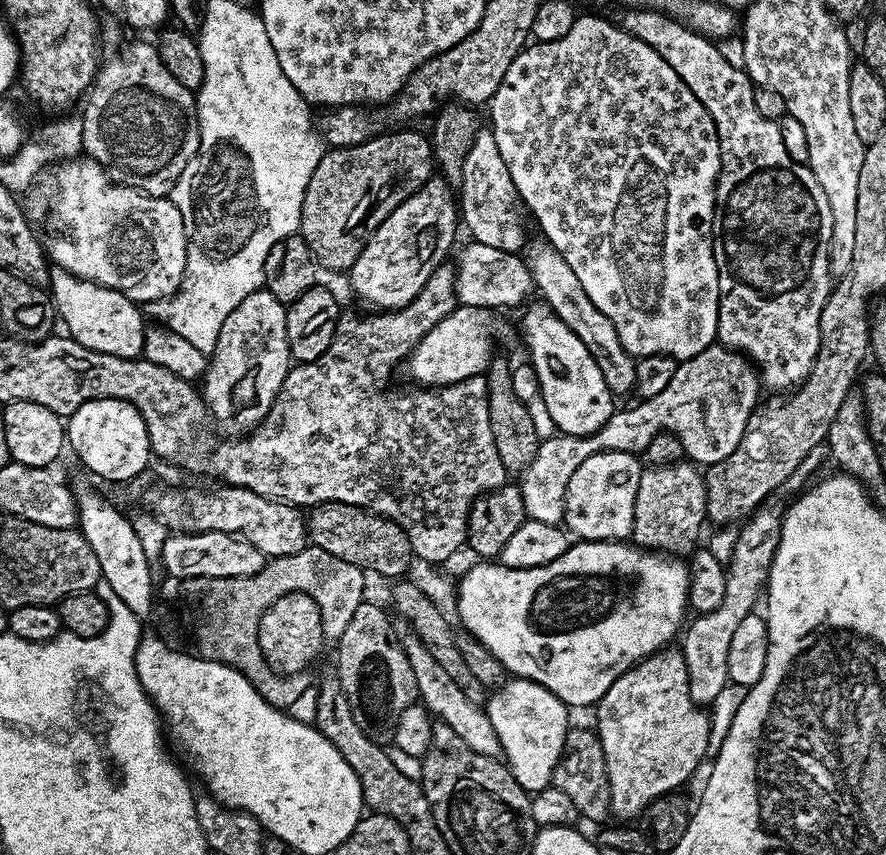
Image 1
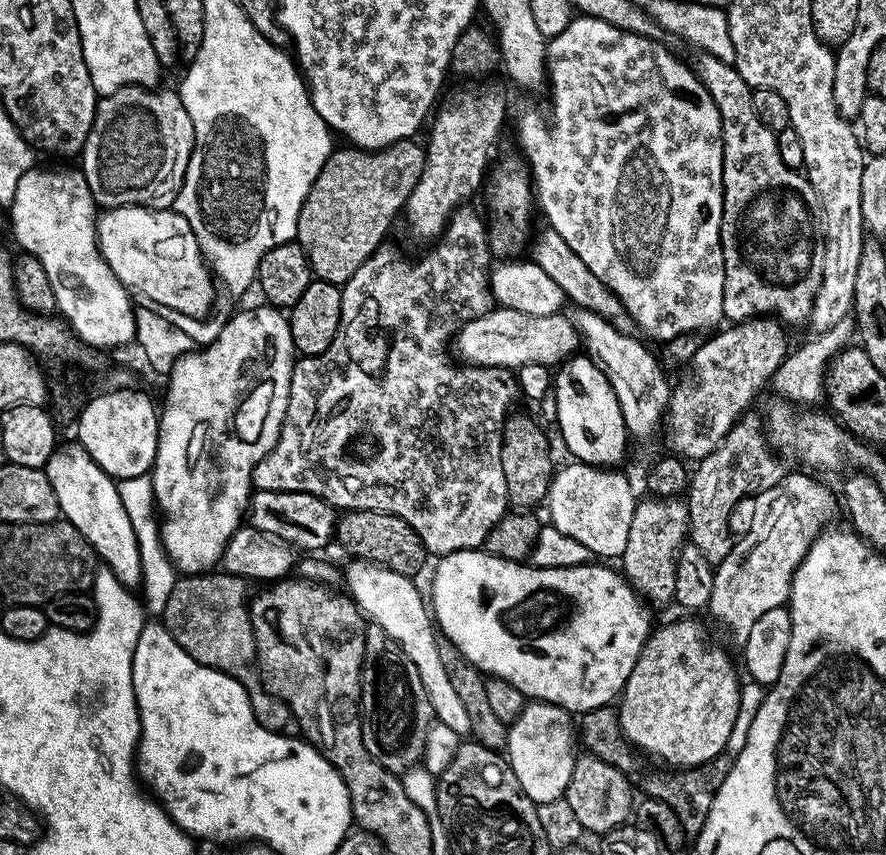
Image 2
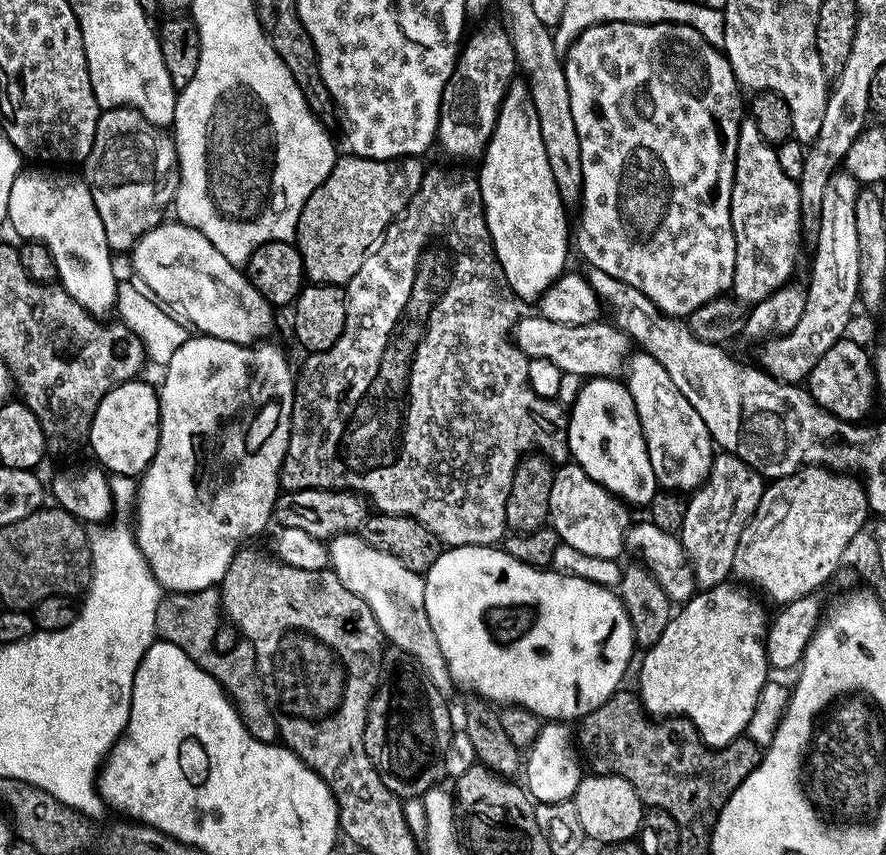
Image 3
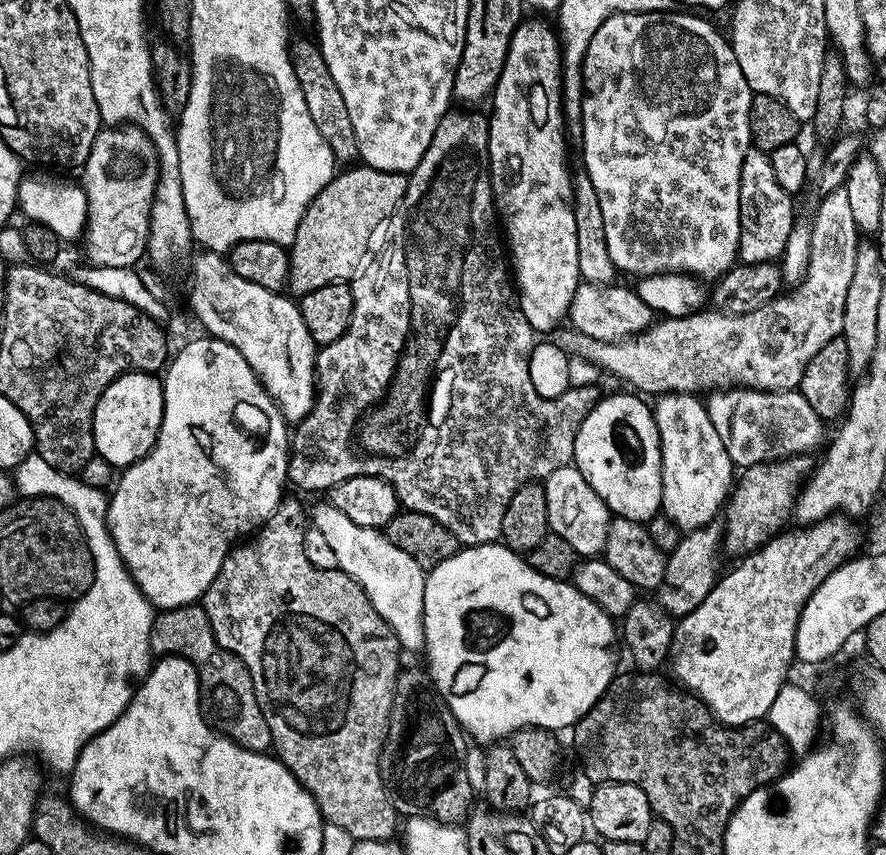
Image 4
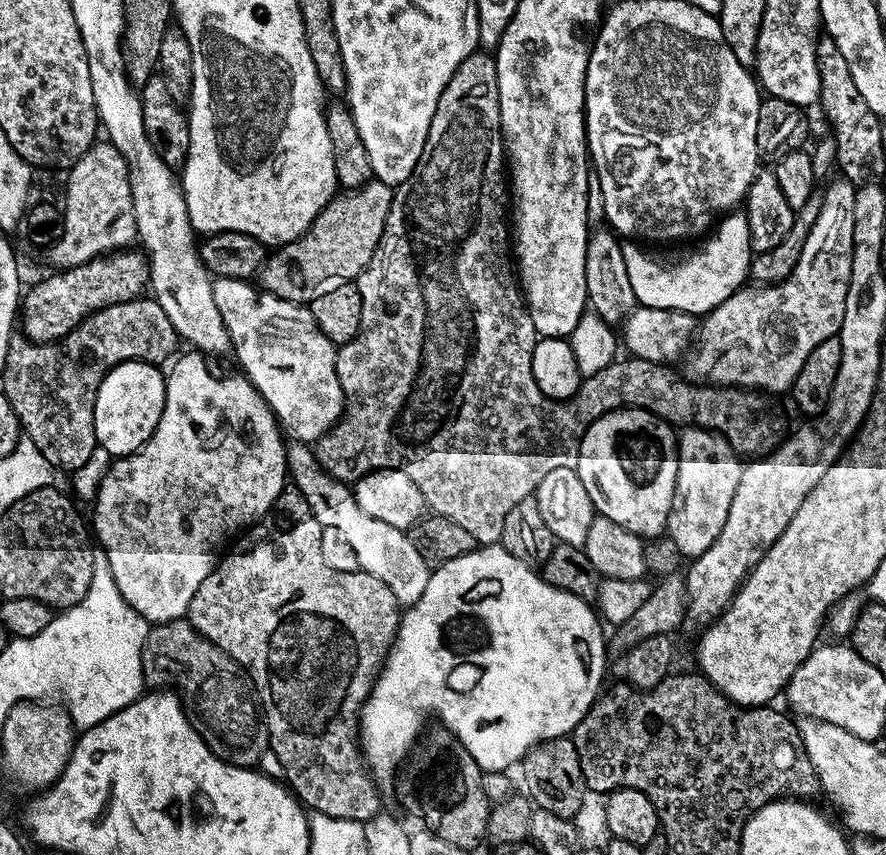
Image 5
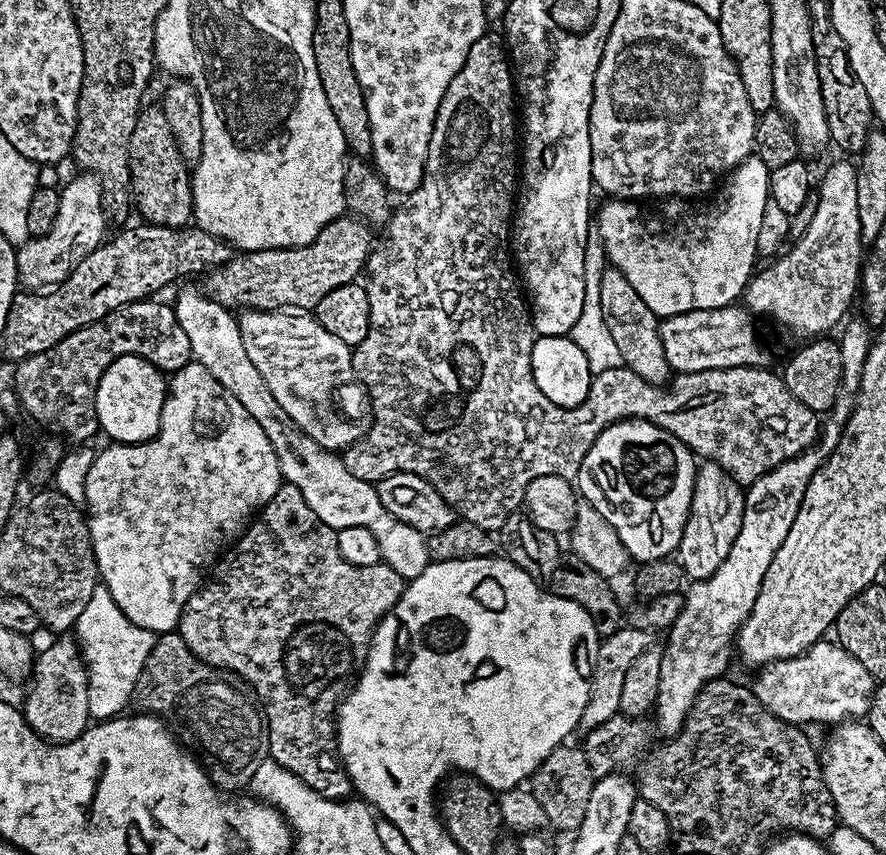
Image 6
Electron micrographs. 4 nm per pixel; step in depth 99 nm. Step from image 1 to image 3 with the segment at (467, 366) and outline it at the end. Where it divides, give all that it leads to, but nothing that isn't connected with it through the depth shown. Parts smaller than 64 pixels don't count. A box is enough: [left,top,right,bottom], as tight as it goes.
[512,314,630,379]

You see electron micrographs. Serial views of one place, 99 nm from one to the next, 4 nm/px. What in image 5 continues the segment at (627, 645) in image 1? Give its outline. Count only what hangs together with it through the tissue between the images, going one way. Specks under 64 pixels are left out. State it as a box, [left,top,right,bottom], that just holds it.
[358,546,606,786]

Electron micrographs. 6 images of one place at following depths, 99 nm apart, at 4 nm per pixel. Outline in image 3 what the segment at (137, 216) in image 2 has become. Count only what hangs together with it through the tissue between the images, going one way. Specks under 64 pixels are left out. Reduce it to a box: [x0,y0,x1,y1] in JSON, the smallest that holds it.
[130,222,273,346]

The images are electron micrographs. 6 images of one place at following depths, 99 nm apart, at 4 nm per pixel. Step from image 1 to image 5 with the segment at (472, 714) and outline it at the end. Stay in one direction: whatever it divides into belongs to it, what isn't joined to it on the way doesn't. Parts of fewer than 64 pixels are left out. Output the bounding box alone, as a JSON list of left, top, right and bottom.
[286,442,430,606]

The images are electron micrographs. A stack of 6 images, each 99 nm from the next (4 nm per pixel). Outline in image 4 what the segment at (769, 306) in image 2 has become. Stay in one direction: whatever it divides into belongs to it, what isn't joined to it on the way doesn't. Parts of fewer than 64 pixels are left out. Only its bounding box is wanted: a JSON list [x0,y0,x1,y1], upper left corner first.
[738,150,794,265]

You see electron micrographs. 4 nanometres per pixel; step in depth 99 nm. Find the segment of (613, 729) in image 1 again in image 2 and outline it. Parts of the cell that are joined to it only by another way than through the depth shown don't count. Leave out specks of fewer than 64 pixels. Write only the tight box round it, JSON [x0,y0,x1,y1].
[618,620,741,770]

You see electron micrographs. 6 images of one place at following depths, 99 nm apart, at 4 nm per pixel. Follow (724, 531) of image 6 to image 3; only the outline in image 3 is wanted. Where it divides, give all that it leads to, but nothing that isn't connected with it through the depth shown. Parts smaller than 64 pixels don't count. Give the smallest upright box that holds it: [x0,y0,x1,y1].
[626,351,714,494]

